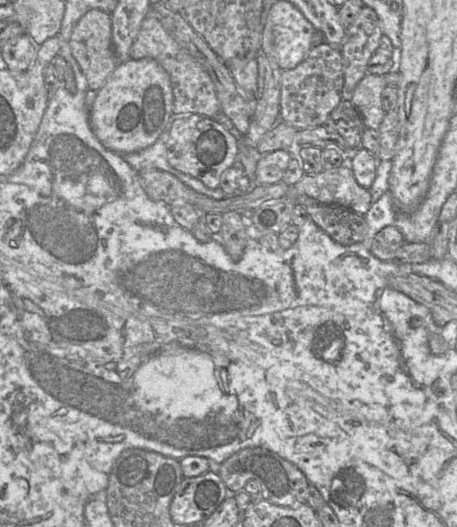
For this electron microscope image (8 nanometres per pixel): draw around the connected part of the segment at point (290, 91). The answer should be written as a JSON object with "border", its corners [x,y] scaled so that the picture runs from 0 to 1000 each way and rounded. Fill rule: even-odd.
{"border":[[[713,80],[683,89],[659,120],[615,137],[611,230],[650,247],[709,237],[718,218],[748,190],[751,161],[744,91]]]}

